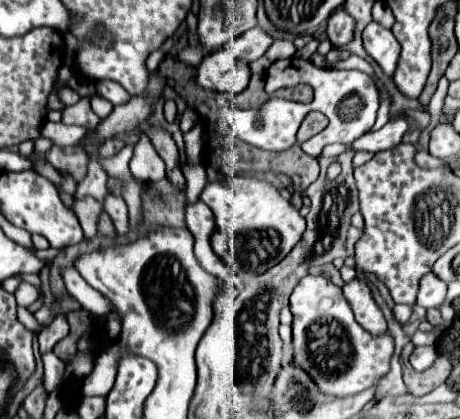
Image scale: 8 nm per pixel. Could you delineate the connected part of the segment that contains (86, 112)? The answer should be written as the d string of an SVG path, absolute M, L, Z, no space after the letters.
M83 97L81 103L75 103L71 107L65 107L63 111L63 123L67 125L83 125L89 131L97 129L97 123L101 123L101 117L97 117L89 105L89 99Z

